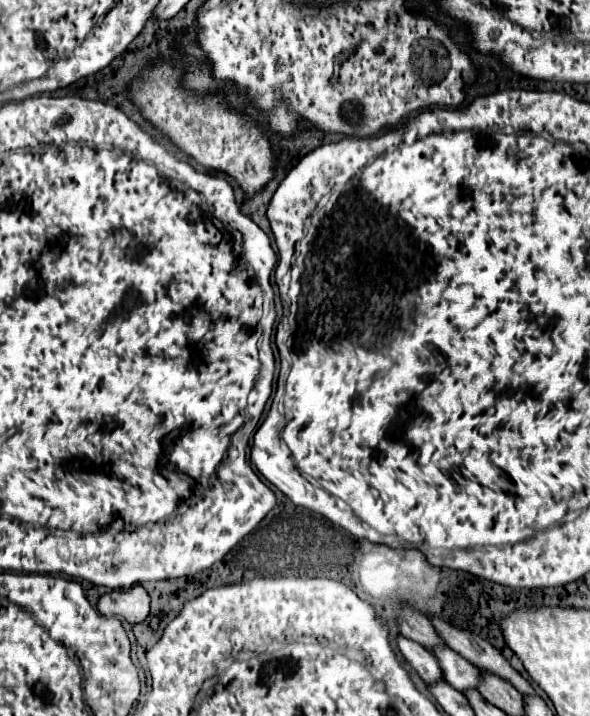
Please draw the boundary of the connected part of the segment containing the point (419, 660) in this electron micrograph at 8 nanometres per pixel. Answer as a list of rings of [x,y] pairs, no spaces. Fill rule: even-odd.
[[[404,636],[398,638],[398,648],[426,684],[438,684],[444,680],[444,672],[440,668],[440,662],[436,660],[436,656],[432,652],[424,650],[420,644],[416,644]]]

